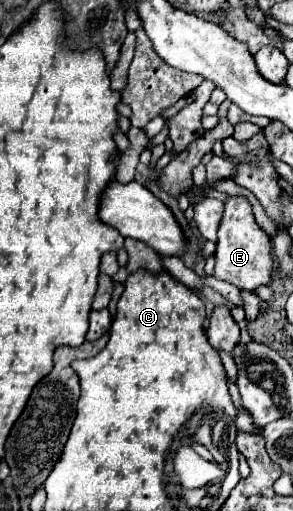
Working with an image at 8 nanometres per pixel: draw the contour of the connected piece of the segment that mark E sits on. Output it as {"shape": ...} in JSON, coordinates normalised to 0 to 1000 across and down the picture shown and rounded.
{"shape":[[[778,384],[765,395],[765,419],[744,442],[730,540],[744,548],[805,556],[819,568],[867,568],[874,560],[915,556],[928,544],[928,521],[935,521],[922,485],[928,485],[922,462],[874,438],[860,399],[833,384]]]}

